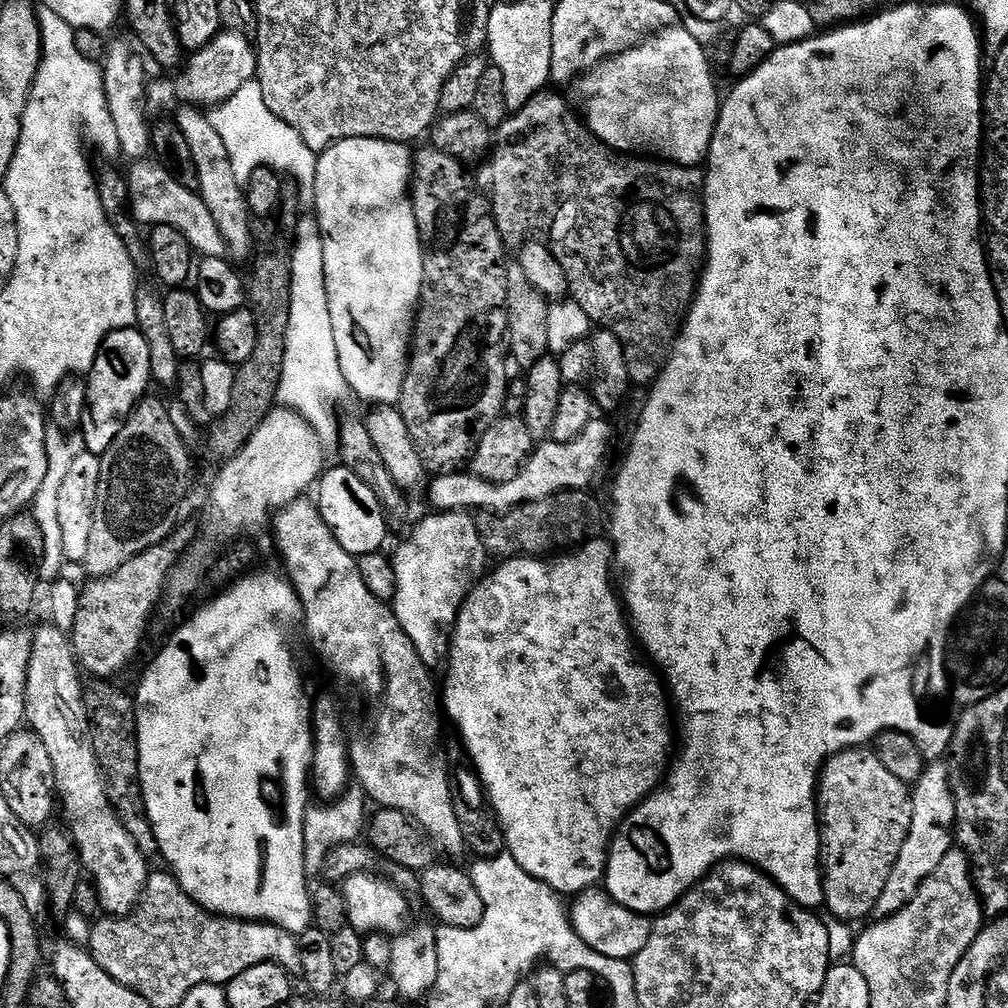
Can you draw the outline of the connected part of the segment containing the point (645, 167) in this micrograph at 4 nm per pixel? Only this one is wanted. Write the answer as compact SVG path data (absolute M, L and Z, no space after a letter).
M537 94L515 109L516 112L507 117L494 132L494 147L490 152L492 161L488 164L488 188L493 213L504 216L504 222L516 221L520 226L525 224L552 224L548 232L546 244L553 251L553 258L561 264L565 278L575 293L574 303L601 329L608 329L617 336L624 347L624 358L629 368L629 378L633 385L651 385L660 376L668 353L676 343L678 329L683 325L688 309L692 306L702 275L704 259L700 256L700 232L704 229L704 201L696 204L696 192L672 192L672 184L668 184L668 176L660 172L660 162L652 158L633 158L628 154L613 152L588 129L587 123L575 111L568 109L564 100L556 96Z

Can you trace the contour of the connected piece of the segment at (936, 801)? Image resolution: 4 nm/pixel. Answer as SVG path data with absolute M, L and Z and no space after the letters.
M929 763L924 769L922 785L928 793L912 797L912 821L906 842L902 842L902 850L898 854L898 862L892 868L890 878L886 882L886 890L878 905L879 911L891 914L903 908L906 901L917 890L920 884L934 870L938 870L938 862L946 858L946 854L954 848L954 825L956 823L956 800L952 797L950 768L947 763Z

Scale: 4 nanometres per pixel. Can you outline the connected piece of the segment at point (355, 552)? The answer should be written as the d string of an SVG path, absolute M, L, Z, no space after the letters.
M341 466L325 471L315 485L315 492L314 504L320 509L320 517L350 555L359 558L385 547L384 539L389 539L390 533L384 520L384 508L374 490L362 483L356 474Z

